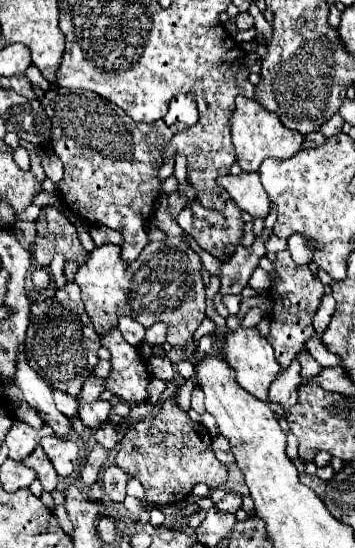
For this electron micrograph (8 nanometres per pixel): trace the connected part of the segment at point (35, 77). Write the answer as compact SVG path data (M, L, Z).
M30 65L30 67L28 67L28 71L26 71L24 75L30 79L30 83L32 83L32 85L36 85L36 87L40 87L40 89L44 89L44 91L50 87L50 83L42 77L42 73L40 73L34 65Z

